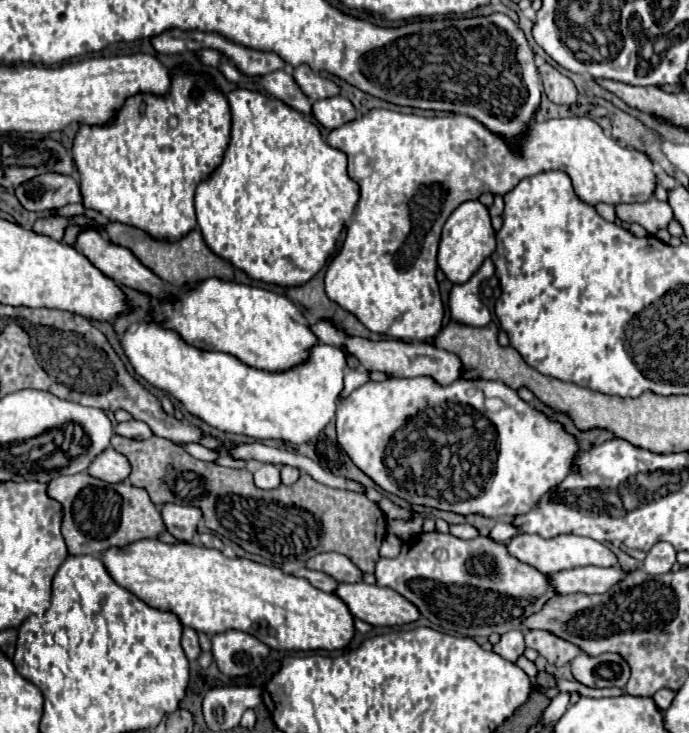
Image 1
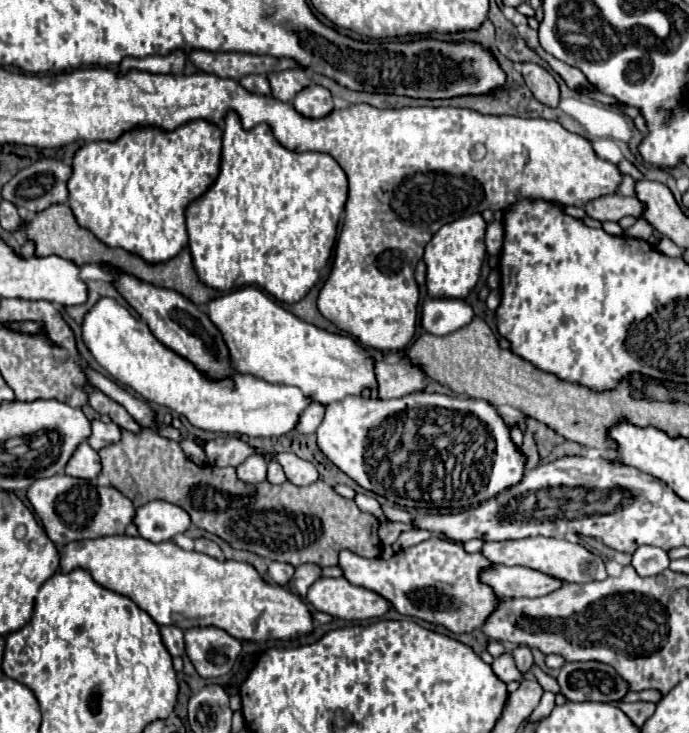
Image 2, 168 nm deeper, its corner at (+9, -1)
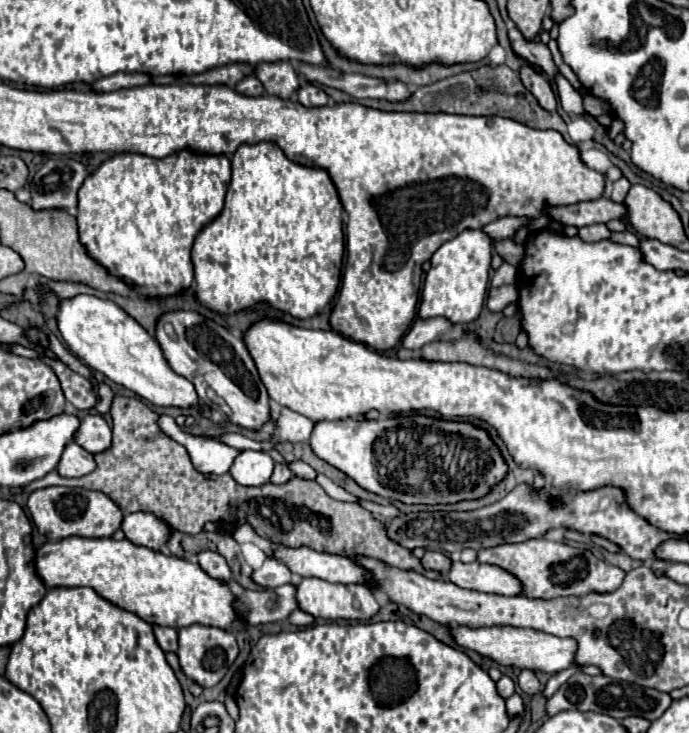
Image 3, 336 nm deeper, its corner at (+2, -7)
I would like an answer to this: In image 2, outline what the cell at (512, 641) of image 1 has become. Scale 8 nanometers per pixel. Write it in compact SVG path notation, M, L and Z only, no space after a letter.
M503 654L503 656L495 658L495 662L491 664L491 668L493 668L495 676L497 676L501 682L505 682L505 684L509 684L511 680L517 680L517 682L523 680L523 676L521 676L521 672L517 670L511 654Z

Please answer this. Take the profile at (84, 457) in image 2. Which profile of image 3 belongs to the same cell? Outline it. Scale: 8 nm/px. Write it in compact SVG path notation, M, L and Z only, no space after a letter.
M70 442L66 446L66 452L62 454L62 460L56 468L56 472L64 478L80 478L90 474L96 468L96 460L90 452L86 452L80 444Z

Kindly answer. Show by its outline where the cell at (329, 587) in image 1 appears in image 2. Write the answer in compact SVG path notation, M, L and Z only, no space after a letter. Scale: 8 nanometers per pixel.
M271 562L269 568L267 568L269 578L279 586L287 586L291 576L293 576L293 572L295 572L295 568L291 564L283 564L283 562Z

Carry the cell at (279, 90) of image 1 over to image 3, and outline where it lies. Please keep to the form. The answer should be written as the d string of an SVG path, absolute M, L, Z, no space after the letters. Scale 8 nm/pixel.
M246 76L246 80L242 80L242 84L236 86L236 92L242 92L244 96L264 96L266 94L262 82L256 76Z

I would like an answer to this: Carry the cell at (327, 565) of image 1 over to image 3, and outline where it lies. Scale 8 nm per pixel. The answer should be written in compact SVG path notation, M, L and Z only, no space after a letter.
M284 584L278 588L262 588L262 590L242 590L236 596L236 610L244 616L244 620L252 626L284 622L298 608L296 586Z

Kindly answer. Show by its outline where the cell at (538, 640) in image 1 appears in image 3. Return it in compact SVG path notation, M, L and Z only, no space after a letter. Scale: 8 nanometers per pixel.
M522 670L518 676L518 686L522 688L522 692L526 694L536 694L540 692L540 682L536 678L536 674L532 670Z

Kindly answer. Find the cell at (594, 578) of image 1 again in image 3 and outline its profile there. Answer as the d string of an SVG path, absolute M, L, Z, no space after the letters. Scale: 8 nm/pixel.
M454 562L454 568L450 568L448 576L460 588L476 592L502 594L502 596L522 596L524 592L522 582L514 574L502 568L494 568L492 564Z

